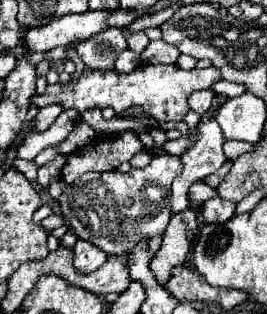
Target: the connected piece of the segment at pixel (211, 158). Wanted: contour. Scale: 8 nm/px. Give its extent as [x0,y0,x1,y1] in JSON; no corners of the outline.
[171,114,228,215]

